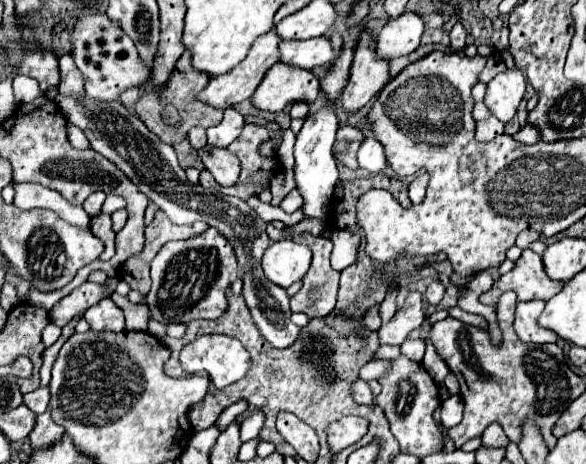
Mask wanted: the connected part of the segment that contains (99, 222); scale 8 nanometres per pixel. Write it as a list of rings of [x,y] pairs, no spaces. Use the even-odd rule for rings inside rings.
[[[101,213],[101,215],[92,218],[91,231],[94,235],[99,237],[105,245],[105,249],[99,259],[113,257],[116,252],[115,233],[113,233],[113,229],[111,229],[111,219],[109,219],[109,215]]]

